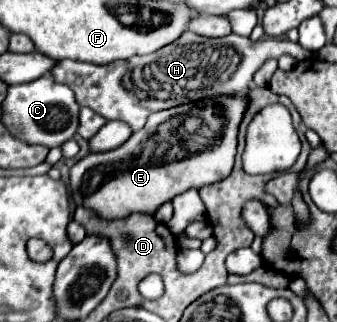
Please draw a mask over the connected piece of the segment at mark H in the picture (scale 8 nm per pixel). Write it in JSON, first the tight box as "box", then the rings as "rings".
{"box":[48,31,312,131],"rings":[[[184,31],[180,39],[152,55],[134,55],[128,61],[116,61],[108,65],[62,59],[54,63],[48,75],[52,75],[56,83],[72,87],[76,103],[80,103],[80,107],[88,107],[98,115],[104,115],[106,121],[124,119],[124,123],[128,123],[132,131],[138,131],[154,111],[194,103],[206,97],[232,97],[244,93],[250,87],[254,73],[268,59],[280,59],[282,55],[304,61],[312,57],[312,51],[306,51],[304,47],[300,47],[300,43],[292,43],[288,39],[250,41],[248,37],[240,37],[234,33],[220,39],[208,39],[192,31]]]}

